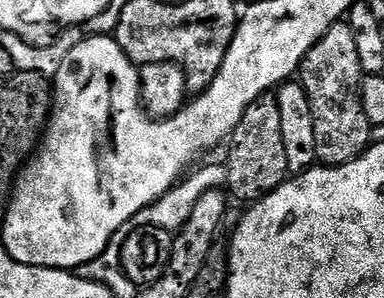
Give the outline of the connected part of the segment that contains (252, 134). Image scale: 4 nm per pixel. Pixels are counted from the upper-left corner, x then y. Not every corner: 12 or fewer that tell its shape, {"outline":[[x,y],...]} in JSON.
{"outline":[[260,96],[230,134],[229,194],[253,204],[288,178],[280,105]]}

